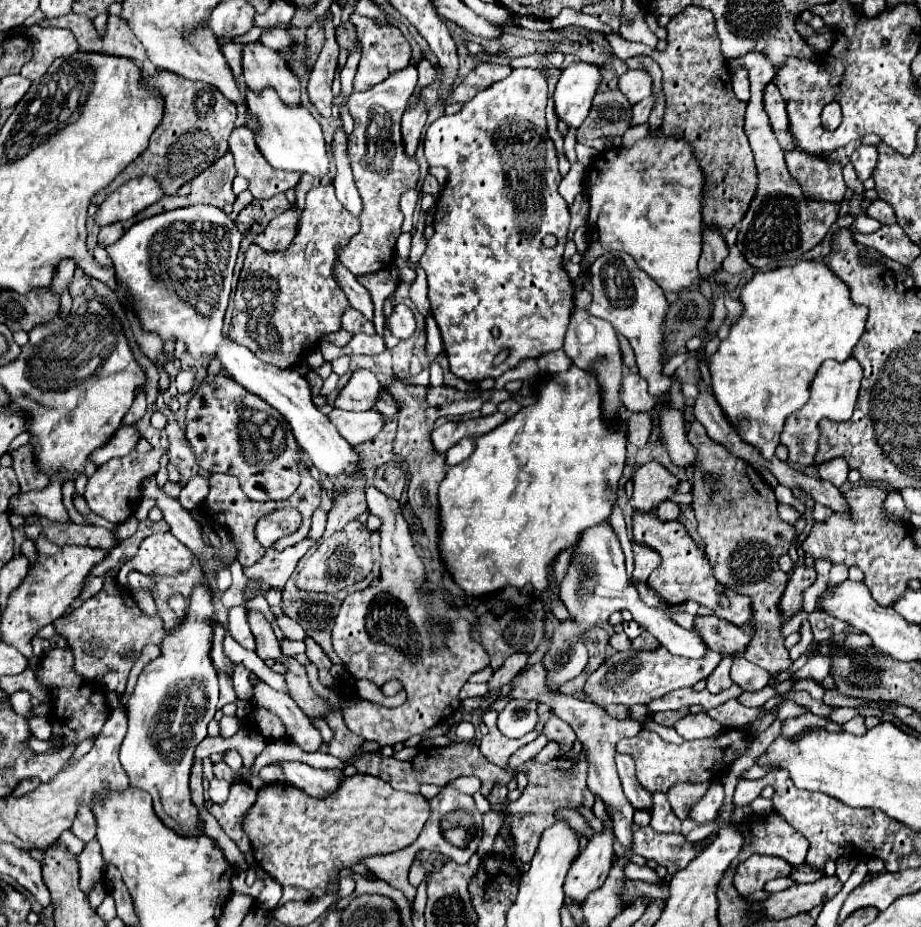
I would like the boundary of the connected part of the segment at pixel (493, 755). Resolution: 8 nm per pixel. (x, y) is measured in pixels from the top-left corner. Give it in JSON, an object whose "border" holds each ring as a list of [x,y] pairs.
{"border":[[[487,711],[483,715],[483,723],[487,725],[489,733],[481,739],[481,753],[487,757],[487,761],[499,765],[499,767],[507,767],[509,757],[525,743],[529,743],[538,737],[538,733],[533,730],[524,736],[524,739],[509,739],[505,737],[499,729],[497,729],[497,711]]]}

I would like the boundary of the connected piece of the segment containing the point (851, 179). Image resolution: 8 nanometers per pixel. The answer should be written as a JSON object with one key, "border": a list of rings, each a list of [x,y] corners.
{"border":[[[847,163],[847,165],[843,167],[843,177],[845,183],[847,183],[847,187],[851,187],[851,189],[857,191],[857,193],[863,193],[863,183],[857,179],[855,169],[851,163]]]}

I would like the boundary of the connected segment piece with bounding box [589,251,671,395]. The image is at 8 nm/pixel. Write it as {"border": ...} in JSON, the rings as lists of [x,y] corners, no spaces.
{"border":[[[609,251],[599,255],[589,267],[589,279],[593,287],[593,303],[589,305],[589,313],[609,321],[617,333],[629,339],[637,357],[639,373],[647,379],[649,391],[653,395],[669,393],[671,381],[667,377],[661,377],[661,325],[667,311],[667,299],[663,295],[663,289],[645,271],[641,271],[635,259],[625,251]]]}

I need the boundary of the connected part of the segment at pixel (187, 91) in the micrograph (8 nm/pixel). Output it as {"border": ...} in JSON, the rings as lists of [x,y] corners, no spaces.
{"border":[[[159,73],[153,79],[145,79],[165,95],[165,115],[161,125],[151,135],[149,147],[131,165],[119,174],[126,182],[141,175],[151,175],[161,181],[167,195],[175,195],[177,189],[211,167],[229,151],[229,135],[235,127],[237,109],[231,101],[219,93],[213,85],[201,81],[189,81],[175,73]]]}

